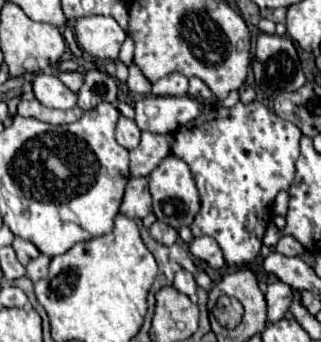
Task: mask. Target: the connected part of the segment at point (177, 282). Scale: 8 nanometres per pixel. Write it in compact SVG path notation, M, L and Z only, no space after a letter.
M178 270L178 272L176 272L176 278L174 278L174 288L176 288L178 292L194 298L198 286L196 286L194 276L192 276L188 270Z

